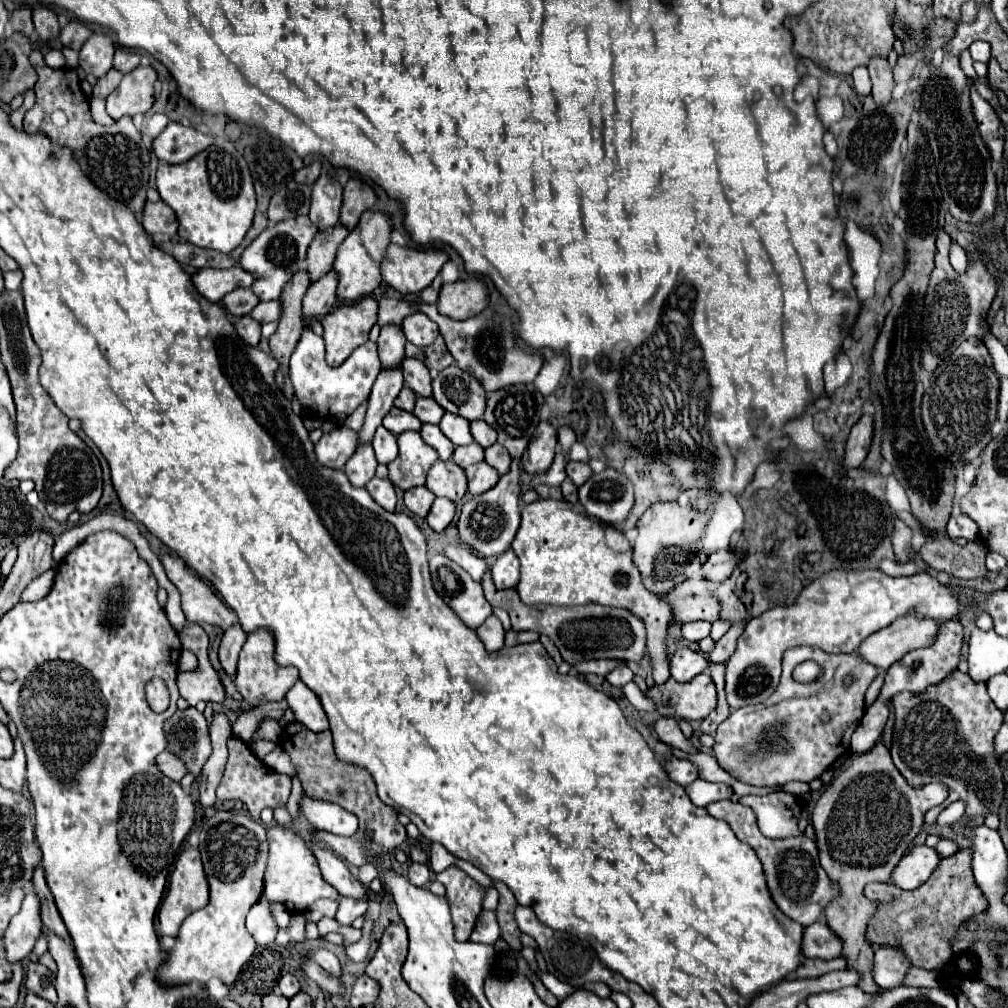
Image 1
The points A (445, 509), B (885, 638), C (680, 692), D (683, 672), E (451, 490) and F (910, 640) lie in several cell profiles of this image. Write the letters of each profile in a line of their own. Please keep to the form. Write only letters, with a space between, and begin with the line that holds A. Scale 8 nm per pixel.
A
B F
C
D
E

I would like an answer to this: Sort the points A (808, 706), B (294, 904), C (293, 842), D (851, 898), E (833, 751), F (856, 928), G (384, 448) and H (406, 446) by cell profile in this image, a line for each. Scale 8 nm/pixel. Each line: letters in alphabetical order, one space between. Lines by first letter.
A E
B C
D F
G
H

